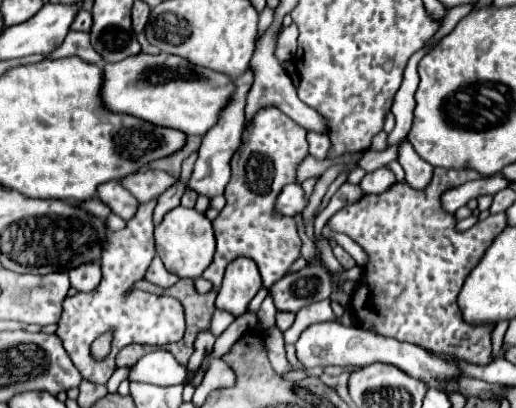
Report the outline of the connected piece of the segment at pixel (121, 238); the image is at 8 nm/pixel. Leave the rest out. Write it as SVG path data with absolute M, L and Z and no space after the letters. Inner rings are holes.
M146 171L124 177L120 183L124 183L124 187L130 189L130 193L136 199L140 199L142 205L138 213L130 219L130 223L126 223L126 229L112 233L110 241L106 241L106 249L102 253L102 281L98 289L94 289L94 293L76 293L74 297L64 299L64 311L56 331L72 363L80 369L82 377L98 383L106 383L110 379L110 375L116 369L114 357L122 347L130 343L148 343L148 345L174 343L184 335L184 313L178 299L148 295L142 291L132 291L130 295L126 295L132 283L144 277L148 265L156 257L154 225L152 225L152 211L156 201L152 199L158 199L168 187L176 183L176 179L164 171ZM108 329L114 329L112 351L108 353L106 359L96 361L90 353L90 345L98 335L102 335Z

